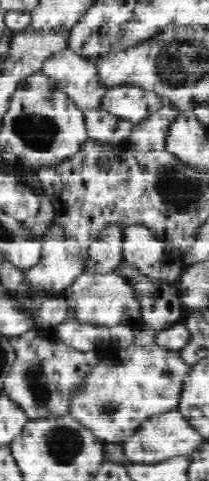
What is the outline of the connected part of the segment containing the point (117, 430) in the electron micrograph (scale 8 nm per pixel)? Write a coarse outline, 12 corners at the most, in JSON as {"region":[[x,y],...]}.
{"region":[[153,343],[109,350],[69,414],[122,444],[178,408],[190,368]]}

